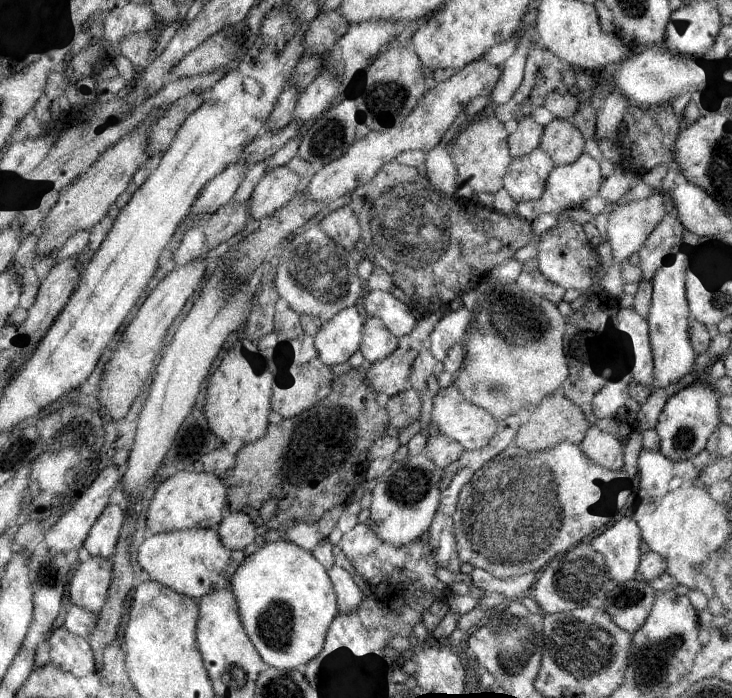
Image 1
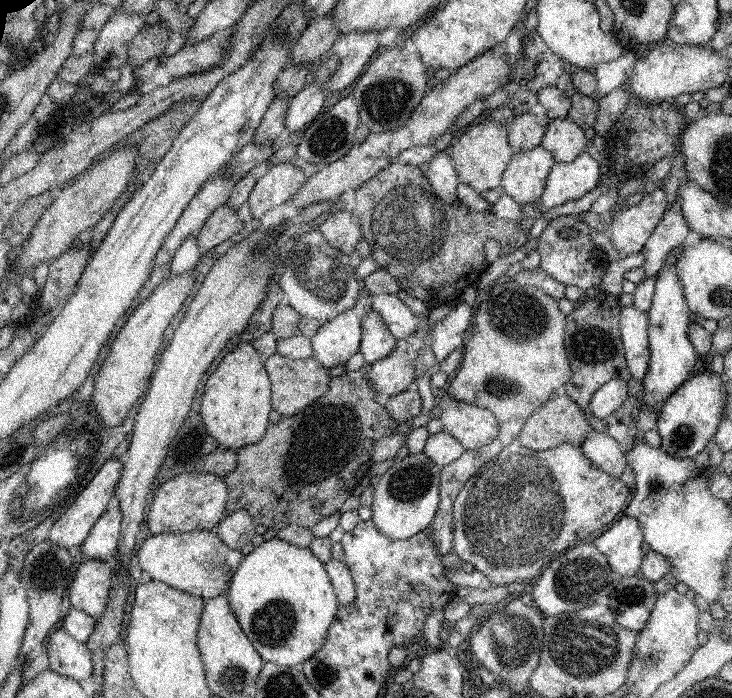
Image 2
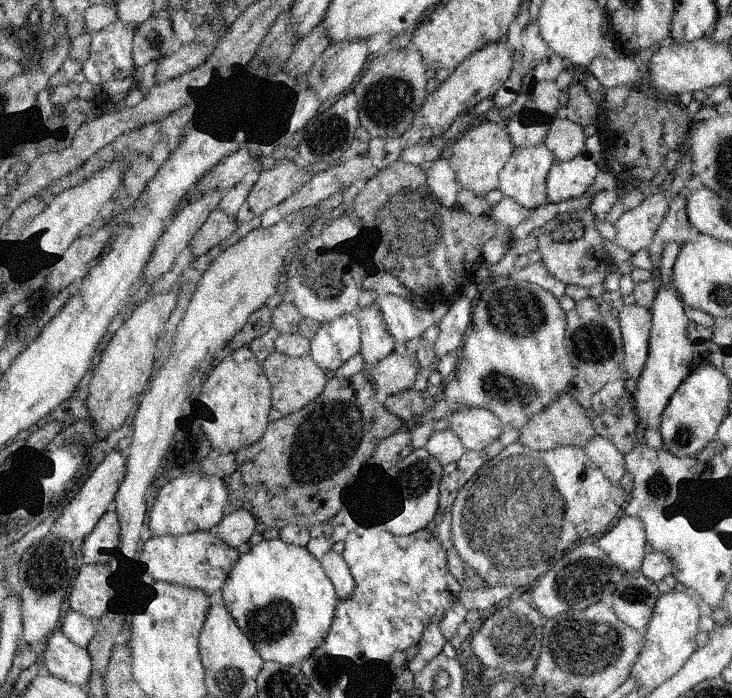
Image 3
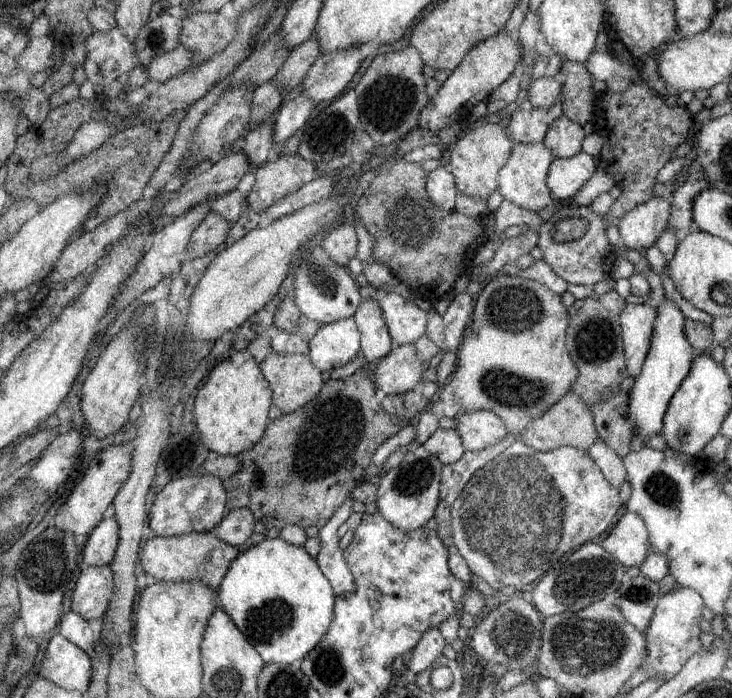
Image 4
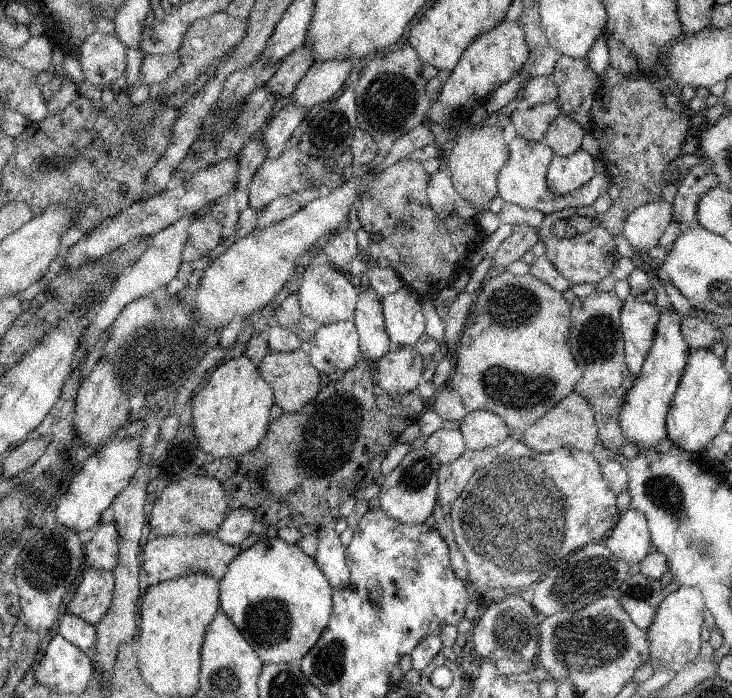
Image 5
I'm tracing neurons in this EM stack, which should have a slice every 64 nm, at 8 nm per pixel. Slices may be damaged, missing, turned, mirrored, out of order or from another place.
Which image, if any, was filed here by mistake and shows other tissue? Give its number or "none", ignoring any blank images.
none

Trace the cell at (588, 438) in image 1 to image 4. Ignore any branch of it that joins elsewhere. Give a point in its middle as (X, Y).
(613, 467)

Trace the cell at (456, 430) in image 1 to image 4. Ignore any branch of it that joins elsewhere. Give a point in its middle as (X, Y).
(479, 430)

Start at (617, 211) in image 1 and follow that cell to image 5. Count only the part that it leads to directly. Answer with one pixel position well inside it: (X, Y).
(645, 226)

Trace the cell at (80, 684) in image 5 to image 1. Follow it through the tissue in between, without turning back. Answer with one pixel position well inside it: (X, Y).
(71, 653)

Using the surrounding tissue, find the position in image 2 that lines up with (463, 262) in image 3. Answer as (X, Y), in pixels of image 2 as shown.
(463, 262)

